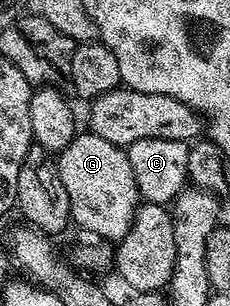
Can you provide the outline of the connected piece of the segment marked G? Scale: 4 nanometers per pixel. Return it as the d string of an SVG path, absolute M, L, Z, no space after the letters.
M84 130L58 153L57 163L65 194L69 194L74 227L84 228L104 242L123 240L141 203L137 178L133 178L133 166L129 166L126 151L118 144L105 142L97 133Z

